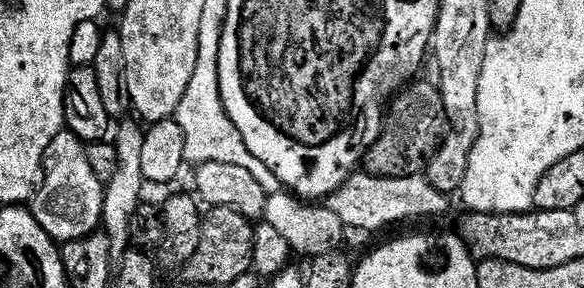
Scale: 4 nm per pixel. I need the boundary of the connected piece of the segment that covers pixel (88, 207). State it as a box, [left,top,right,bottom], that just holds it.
[29,129,105,242]

